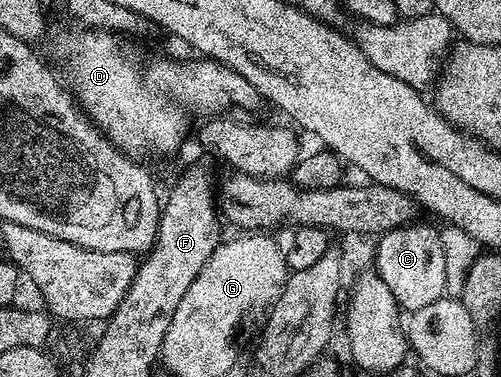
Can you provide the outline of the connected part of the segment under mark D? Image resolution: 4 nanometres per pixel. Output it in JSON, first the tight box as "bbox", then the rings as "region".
{"bbox":[59,30,265,158],"region":[[[108,30],[74,31],[59,44],[59,56],[67,63],[66,87],[73,93],[79,107],[87,113],[88,120],[115,147],[132,158],[167,156],[177,151],[187,136],[187,116],[211,118],[232,108],[244,108],[246,112],[255,114],[259,107],[264,107],[265,101],[257,86],[245,82],[237,70],[218,64],[216,60],[194,58],[184,64],[178,64],[175,60],[151,60],[146,64],[137,53],[131,52],[127,45],[119,41],[122,39],[116,33]]]}

